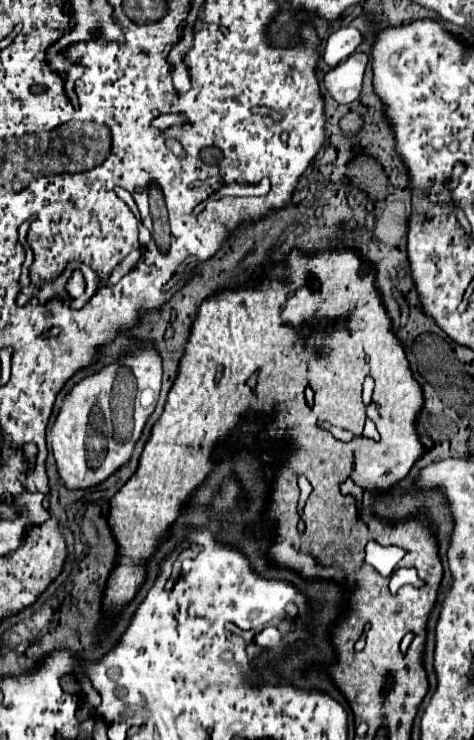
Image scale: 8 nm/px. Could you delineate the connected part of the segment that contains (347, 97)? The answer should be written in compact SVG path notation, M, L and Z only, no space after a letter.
M355 52L346 61L331 69L324 76L327 92L341 104L349 104L359 96L362 89L363 72L369 56Z

